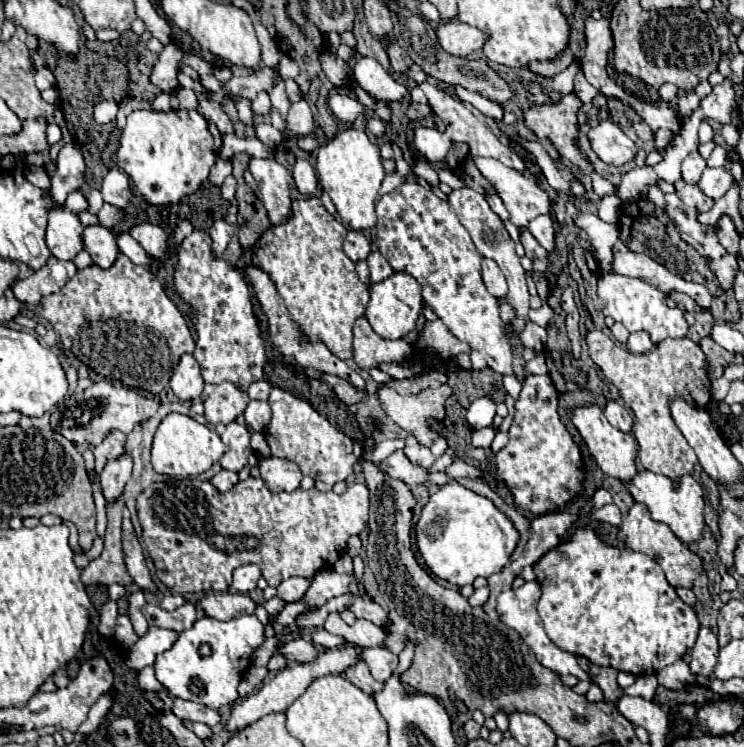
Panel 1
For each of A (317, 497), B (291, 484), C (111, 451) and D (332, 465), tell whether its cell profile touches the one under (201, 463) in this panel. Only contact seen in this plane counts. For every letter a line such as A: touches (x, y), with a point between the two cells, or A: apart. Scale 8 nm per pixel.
A: touches (185, 477)
B: apart
C: apart
D: apart

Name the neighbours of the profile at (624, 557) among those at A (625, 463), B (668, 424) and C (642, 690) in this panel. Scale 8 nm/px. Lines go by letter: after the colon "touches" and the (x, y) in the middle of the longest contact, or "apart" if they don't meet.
A: apart
B: apart
C: touches (646, 673)

